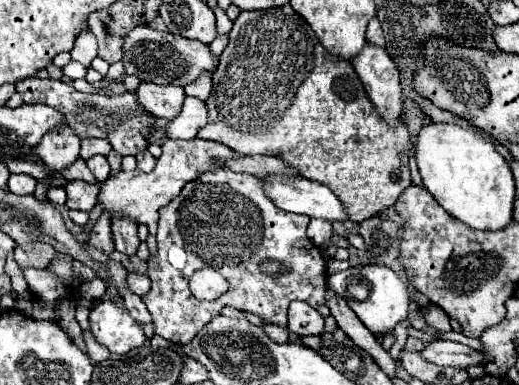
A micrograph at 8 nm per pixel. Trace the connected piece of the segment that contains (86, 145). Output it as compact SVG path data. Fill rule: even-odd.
M84 139L82 149L80 149L80 157L90 159L92 155L108 155L110 151L112 151L112 147L110 147L108 139Z

